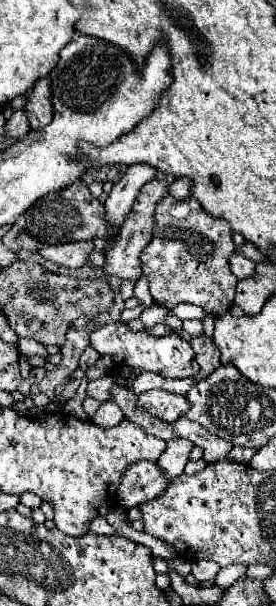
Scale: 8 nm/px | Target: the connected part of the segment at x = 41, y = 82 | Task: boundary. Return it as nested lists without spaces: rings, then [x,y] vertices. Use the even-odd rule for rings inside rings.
[[[42,77],[34,83],[34,87],[24,95],[26,105],[24,111],[28,115],[30,127],[44,127],[52,121],[52,101],[50,101],[50,79]]]

